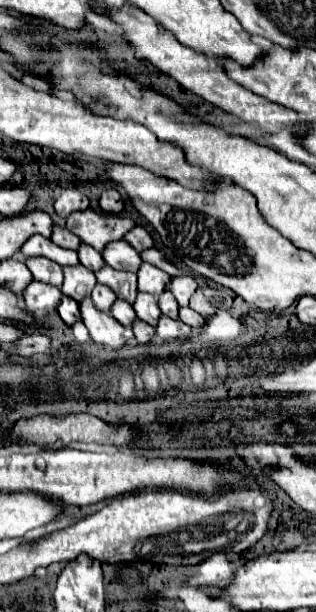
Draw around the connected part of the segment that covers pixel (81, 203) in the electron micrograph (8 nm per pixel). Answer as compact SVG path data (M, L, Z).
M70 190L62 196L58 196L58 200L54 204L58 216L62 216L62 218L68 218L68 214L74 210L86 210L88 206L90 206L90 200L80 190Z

